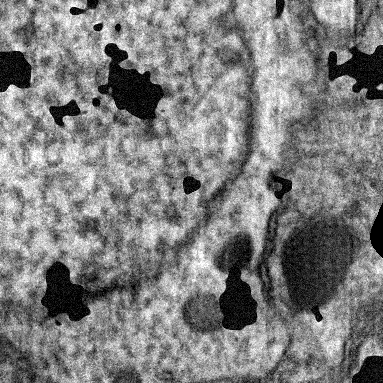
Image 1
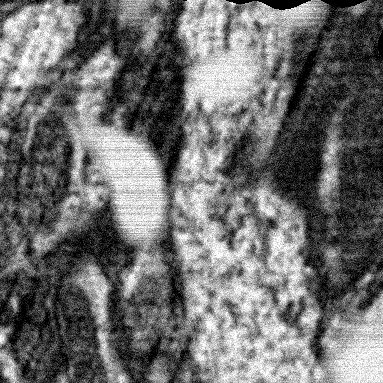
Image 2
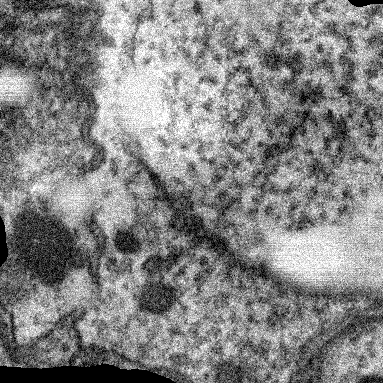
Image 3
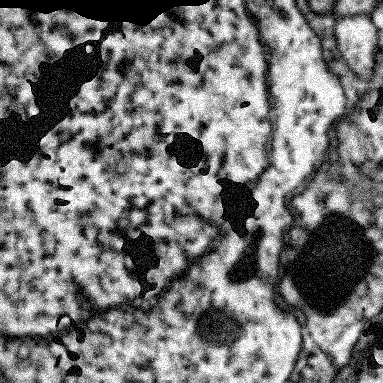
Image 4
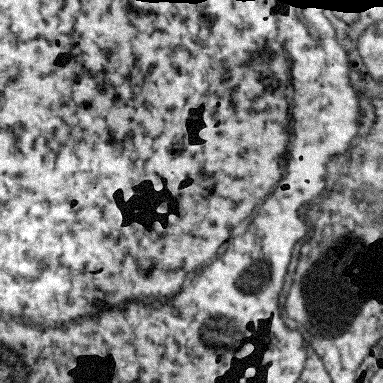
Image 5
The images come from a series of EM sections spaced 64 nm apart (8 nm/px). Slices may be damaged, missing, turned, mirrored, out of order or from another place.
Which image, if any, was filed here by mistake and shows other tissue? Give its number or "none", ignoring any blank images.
2

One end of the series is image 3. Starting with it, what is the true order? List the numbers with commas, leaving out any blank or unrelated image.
3, 1, 5, 4

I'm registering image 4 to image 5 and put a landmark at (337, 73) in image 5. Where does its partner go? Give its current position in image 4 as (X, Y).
(310, 58)

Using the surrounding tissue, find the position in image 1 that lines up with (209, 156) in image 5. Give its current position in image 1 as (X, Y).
(177, 136)

